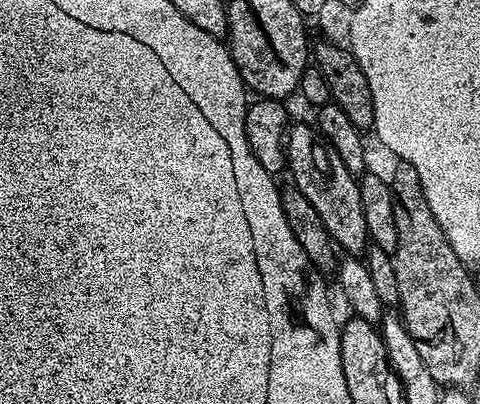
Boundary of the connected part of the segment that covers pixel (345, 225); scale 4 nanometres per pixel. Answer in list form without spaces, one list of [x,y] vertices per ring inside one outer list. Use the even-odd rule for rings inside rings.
[[[294,124],[286,136],[286,162],[293,175],[293,185],[313,204],[334,244],[348,256],[364,254],[369,234],[359,196],[359,181],[346,169],[333,147],[310,124]]]

